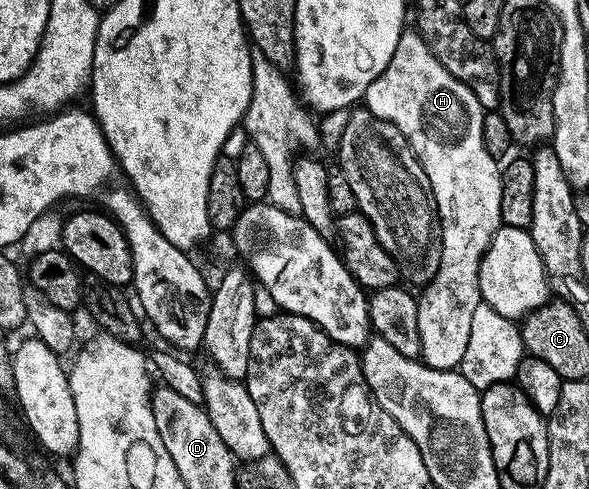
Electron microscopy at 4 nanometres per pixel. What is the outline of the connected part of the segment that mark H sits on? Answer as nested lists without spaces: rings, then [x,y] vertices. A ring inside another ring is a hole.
[[[407,28],[403,30],[400,40],[396,44],[396,52],[392,52],[392,63],[388,68],[384,68],[384,72],[380,72],[380,76],[376,76],[376,80],[372,80],[372,84],[368,84],[364,95],[365,109],[371,110],[373,114],[380,120],[388,120],[392,124],[396,124],[396,128],[400,128],[400,132],[408,140],[408,144],[416,152],[416,156],[420,160],[420,164],[424,168],[424,172],[430,181],[430,187],[434,193],[434,199],[438,205],[438,219],[442,222],[442,255],[440,256],[440,268],[436,268],[436,276],[429,282],[427,286],[417,295],[418,300],[418,319],[420,320],[420,344],[422,352],[421,361],[432,368],[440,368],[441,370],[452,370],[458,368],[461,364],[461,358],[464,356],[465,349],[468,348],[469,332],[472,327],[472,316],[475,315],[476,306],[483,303],[480,292],[480,264],[485,252],[489,247],[498,227],[502,225],[502,217],[500,216],[500,188],[502,187],[502,171],[500,169],[499,159],[493,158],[488,152],[488,148],[484,148],[484,124],[482,123],[482,115],[484,113],[480,100],[476,100],[476,96],[472,92],[472,88],[468,88],[468,84],[464,84],[460,80],[456,80],[456,76],[452,76],[452,72],[448,72],[448,68],[444,68],[444,64],[435,61],[434,52],[430,49],[429,42],[417,29]]]

